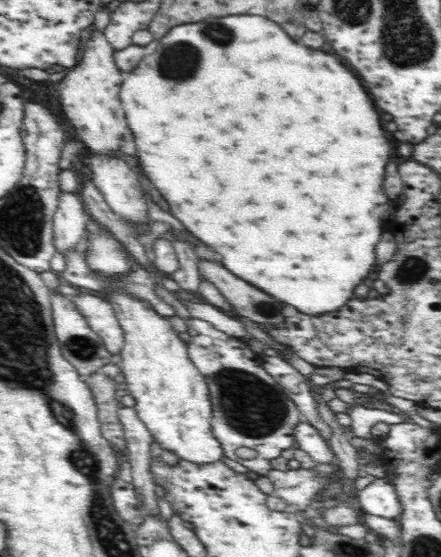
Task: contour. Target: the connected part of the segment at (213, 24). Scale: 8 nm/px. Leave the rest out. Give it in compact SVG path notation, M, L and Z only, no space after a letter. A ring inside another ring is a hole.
M225 16L225 18L211 18L207 22L199 22L199 24L179 24L179 26L171 27L171 30L167 32L163 38L158 42L155 50L145 56L143 60L139 61L137 68L134 68L130 73L126 74L124 81L121 84L122 92L120 93L120 98L131 98L135 104L133 104L133 110L129 110L125 114L126 121L131 132L135 138L135 144L137 144L137 158L139 158L139 165L142 168L142 172L146 174L149 182L151 182L151 187L156 188L161 193L161 196L165 198L167 204L169 204L170 214L172 214L186 230L195 238L198 238L203 244L207 244L213 252L217 252L221 256L221 264L235 276L239 276L241 280L253 284L255 288L267 292L269 296L273 296L275 300L283 302L283 304L291 304L295 306L299 312L303 314L309 314L309 316L322 316L327 314L327 312L337 312L343 304L347 304L351 298L353 298L353 290L355 286L359 286L363 282L363 278L369 276L369 270L375 266L375 246L379 244L381 240L381 234L383 234L383 214L387 214L387 202L389 198L385 196L383 192L383 178L385 178L385 166L389 162L389 156L391 156L391 144L385 136L385 130L381 128L379 124L379 114L371 102L371 98L365 94L365 88L361 88L361 82L353 76L353 72L349 68L345 68L335 56L331 54L325 54L321 50L311 50L307 46L301 46L297 42L293 42L281 26L277 26L275 22L263 18L263 16ZM223 22L229 22L229 28L223 26ZM225 32L231 36L227 42L225 42Z

